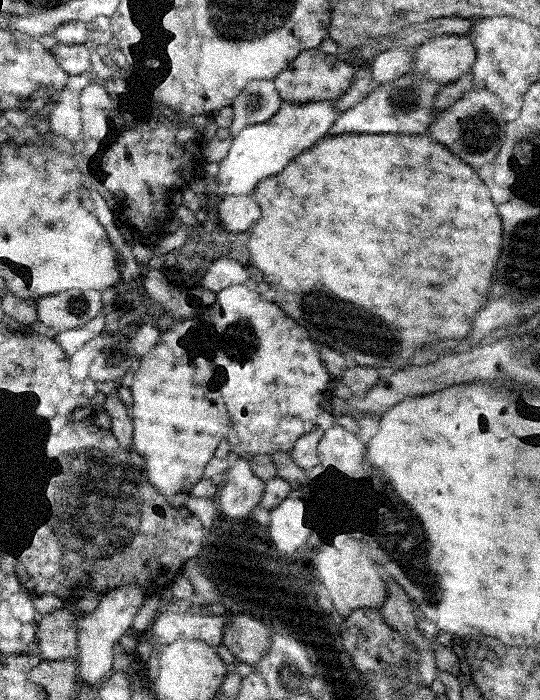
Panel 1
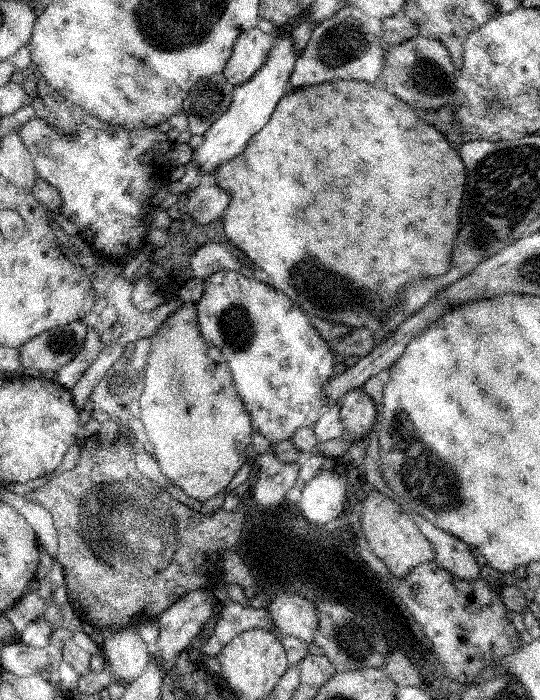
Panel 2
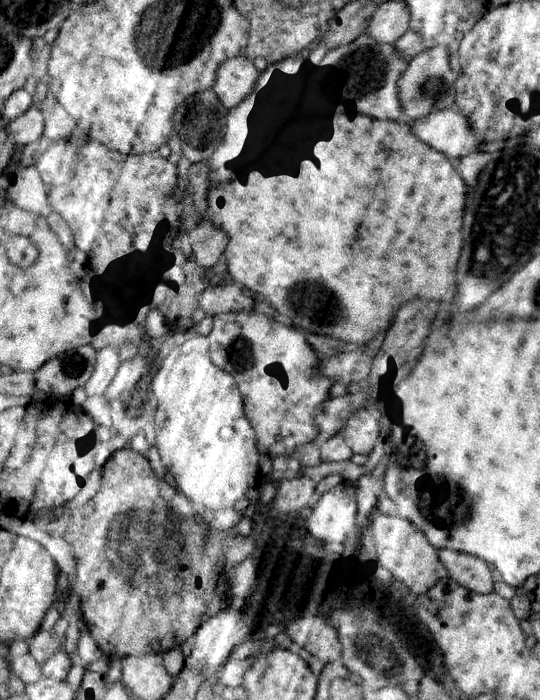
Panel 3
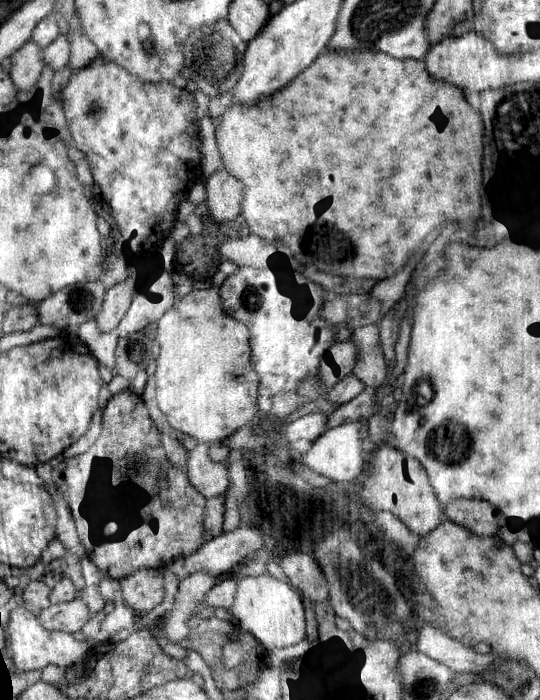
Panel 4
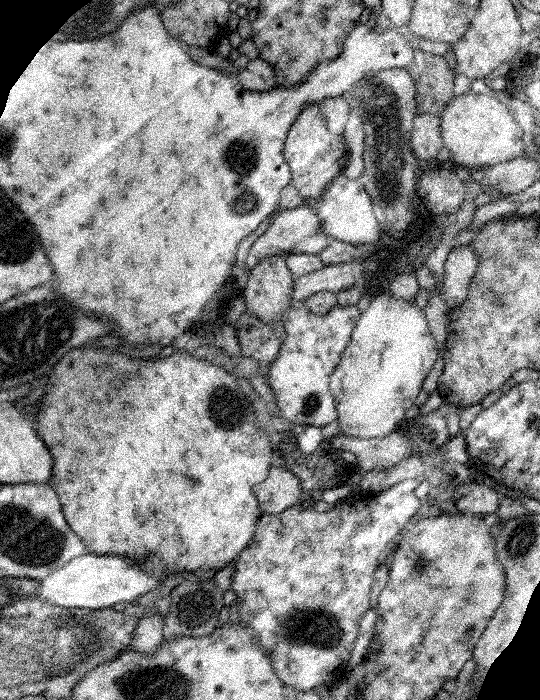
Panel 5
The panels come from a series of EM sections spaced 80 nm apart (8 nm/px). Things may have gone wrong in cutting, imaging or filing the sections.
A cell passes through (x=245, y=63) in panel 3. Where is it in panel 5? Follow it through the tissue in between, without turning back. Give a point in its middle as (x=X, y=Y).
(x=146, y=635)

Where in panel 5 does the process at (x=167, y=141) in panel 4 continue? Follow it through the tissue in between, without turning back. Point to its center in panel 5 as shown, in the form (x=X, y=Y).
(x=302, y=583)

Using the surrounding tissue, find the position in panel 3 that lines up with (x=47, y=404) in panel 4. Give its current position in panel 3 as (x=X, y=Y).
(x=43, y=459)

